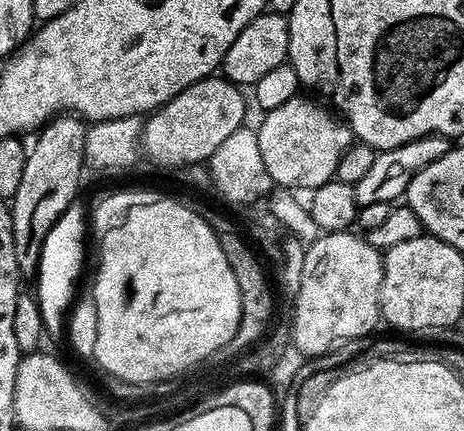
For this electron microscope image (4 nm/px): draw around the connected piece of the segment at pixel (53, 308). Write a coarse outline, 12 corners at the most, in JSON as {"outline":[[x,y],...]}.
{"outline":[[69,204],[44,242],[34,293],[43,331],[66,336],[84,262],[84,208]]}

